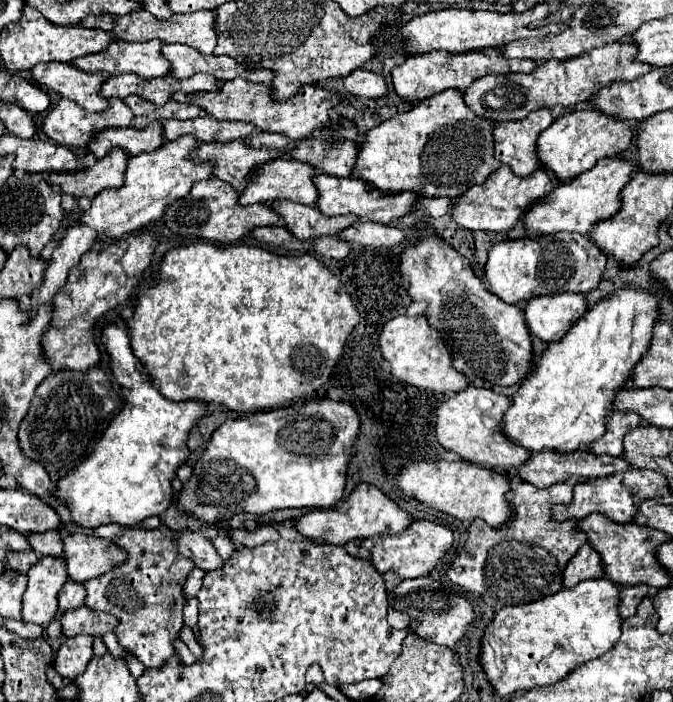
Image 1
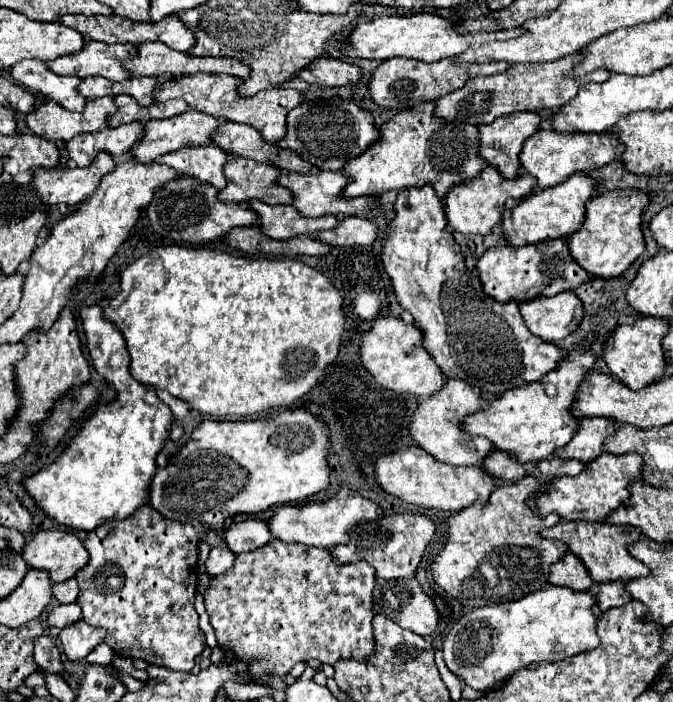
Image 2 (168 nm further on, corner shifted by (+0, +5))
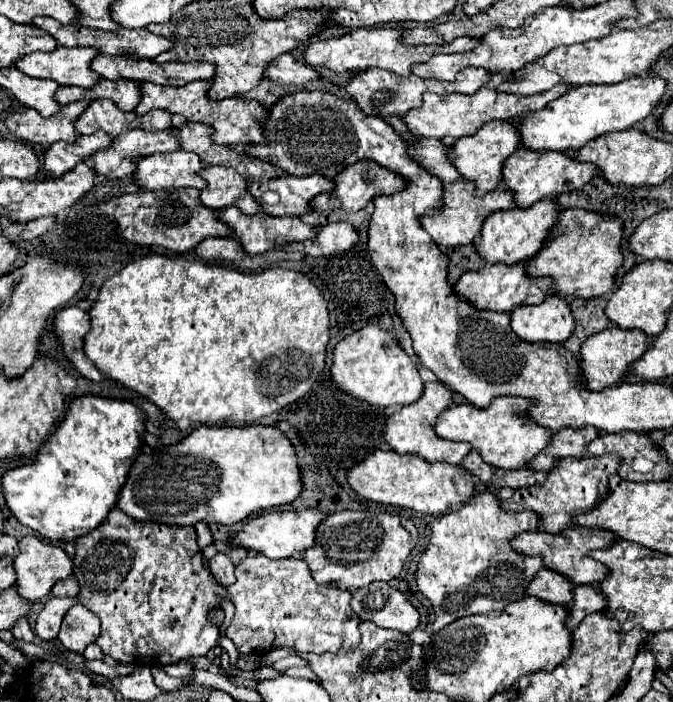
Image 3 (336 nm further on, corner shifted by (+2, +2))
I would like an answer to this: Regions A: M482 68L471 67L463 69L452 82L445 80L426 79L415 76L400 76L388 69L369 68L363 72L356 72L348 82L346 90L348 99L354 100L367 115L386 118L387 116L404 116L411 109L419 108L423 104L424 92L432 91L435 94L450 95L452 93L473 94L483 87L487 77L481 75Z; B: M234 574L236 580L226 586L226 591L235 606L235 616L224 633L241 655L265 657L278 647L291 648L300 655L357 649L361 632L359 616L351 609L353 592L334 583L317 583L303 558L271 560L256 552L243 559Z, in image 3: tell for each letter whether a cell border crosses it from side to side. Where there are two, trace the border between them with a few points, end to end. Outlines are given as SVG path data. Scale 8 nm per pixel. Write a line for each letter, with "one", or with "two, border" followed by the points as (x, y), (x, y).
A: one
B: one

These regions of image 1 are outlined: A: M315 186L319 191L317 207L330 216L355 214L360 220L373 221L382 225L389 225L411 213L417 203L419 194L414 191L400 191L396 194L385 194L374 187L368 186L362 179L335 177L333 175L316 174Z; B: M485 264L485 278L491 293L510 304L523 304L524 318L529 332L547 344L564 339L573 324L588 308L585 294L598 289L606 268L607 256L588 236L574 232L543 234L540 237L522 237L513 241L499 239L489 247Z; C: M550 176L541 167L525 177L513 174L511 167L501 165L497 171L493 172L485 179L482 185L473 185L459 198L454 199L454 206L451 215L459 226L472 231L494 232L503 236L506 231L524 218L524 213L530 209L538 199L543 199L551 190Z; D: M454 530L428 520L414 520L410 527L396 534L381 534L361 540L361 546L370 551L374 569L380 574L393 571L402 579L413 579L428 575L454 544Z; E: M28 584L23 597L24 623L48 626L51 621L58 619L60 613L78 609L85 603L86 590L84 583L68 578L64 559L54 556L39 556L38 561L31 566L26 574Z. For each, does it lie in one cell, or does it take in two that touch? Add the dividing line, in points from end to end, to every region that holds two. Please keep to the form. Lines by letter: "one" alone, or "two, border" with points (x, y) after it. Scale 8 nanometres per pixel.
A: one
B: two, border (584, 296), (577, 292), (558, 292), (532, 296), (522, 303)
C: one
D: one
E: two, border (69, 579), (57, 593), (59, 613)

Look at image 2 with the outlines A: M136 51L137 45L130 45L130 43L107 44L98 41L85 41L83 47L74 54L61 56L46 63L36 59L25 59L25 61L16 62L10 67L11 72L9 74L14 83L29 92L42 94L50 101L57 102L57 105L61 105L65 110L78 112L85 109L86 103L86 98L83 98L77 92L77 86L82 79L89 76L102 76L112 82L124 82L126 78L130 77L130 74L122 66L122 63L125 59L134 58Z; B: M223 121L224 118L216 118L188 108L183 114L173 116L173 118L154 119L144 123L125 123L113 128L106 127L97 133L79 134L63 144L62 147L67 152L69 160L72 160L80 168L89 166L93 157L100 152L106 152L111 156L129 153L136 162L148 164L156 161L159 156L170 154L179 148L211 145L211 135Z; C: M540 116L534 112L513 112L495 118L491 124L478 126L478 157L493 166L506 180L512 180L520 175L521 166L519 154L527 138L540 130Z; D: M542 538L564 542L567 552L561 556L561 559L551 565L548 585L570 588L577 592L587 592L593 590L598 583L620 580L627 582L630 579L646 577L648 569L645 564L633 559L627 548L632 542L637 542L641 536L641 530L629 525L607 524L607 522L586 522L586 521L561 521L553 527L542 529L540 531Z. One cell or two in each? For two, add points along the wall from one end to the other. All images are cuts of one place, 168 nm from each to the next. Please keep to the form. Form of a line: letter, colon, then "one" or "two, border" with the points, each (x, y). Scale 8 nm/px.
A: two, border (44, 65), (58, 74), (76, 75), (81, 79)
B: two, border (142, 123), (141, 136), (130, 147), (128, 152)
C: one
D: two, border (568, 550), (585, 568), (585, 571), (595, 585)

